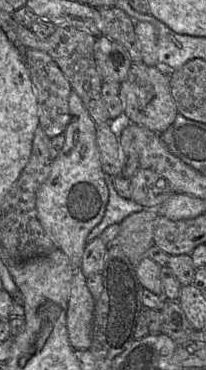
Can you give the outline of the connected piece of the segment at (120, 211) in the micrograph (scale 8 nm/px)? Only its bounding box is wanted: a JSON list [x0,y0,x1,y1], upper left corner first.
[87,174,144,242]

